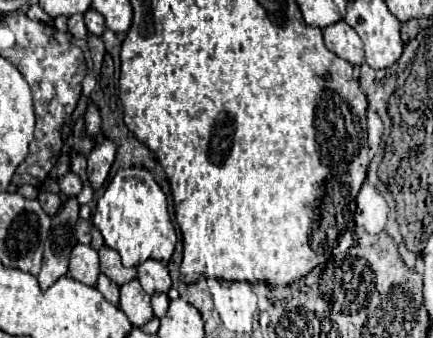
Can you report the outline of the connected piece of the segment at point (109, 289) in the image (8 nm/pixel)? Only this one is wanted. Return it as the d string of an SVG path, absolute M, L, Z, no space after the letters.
M103 273L99 275L97 289L103 293L103 297L105 297L111 305L117 305L117 303L119 303L119 287L117 287L113 281L109 281L107 275L103 275Z

